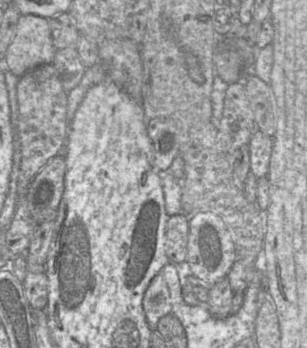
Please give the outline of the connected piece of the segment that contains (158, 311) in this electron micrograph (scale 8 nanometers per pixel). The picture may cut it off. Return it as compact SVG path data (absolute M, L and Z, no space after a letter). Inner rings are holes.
M161 272L151 280L144 293L142 306L151 332L157 332L159 320L171 313L170 293Z

